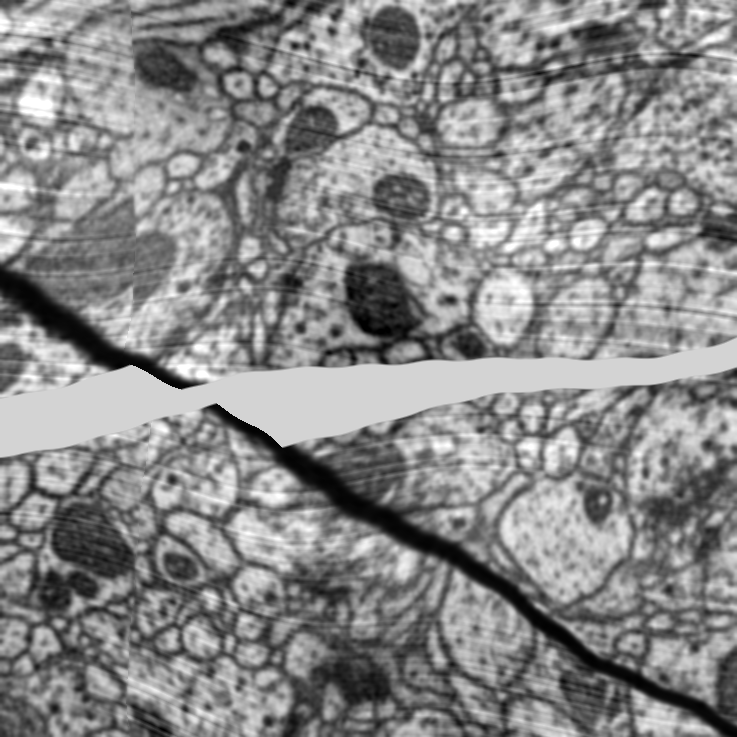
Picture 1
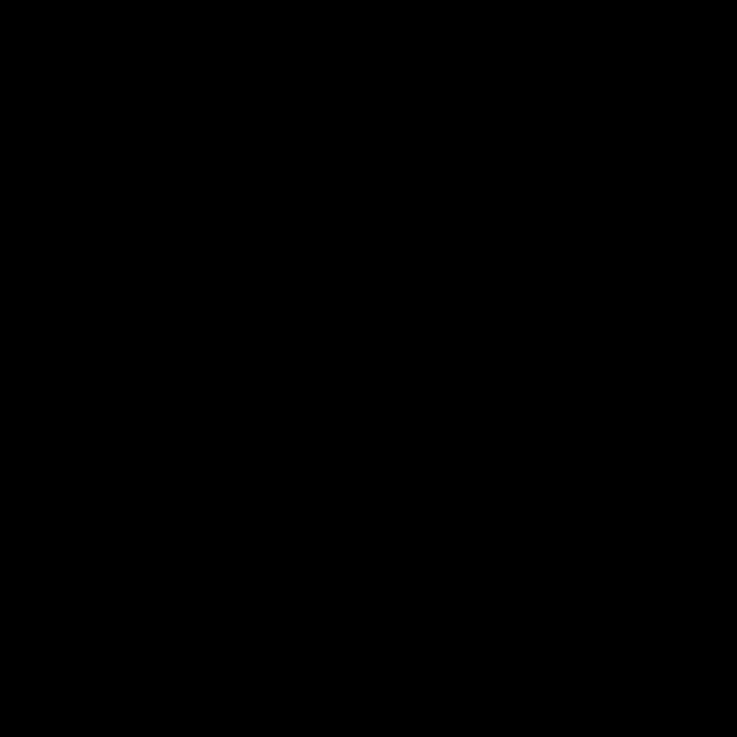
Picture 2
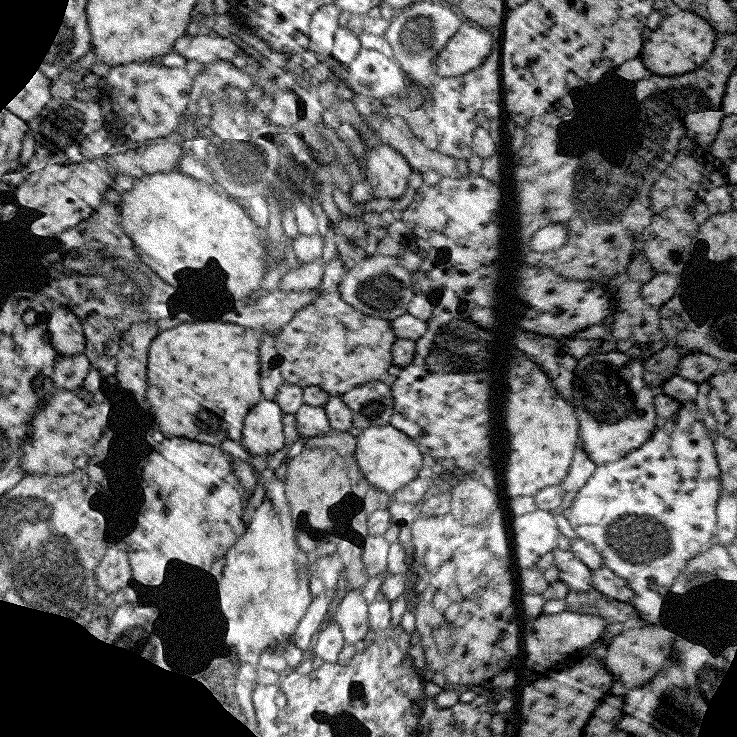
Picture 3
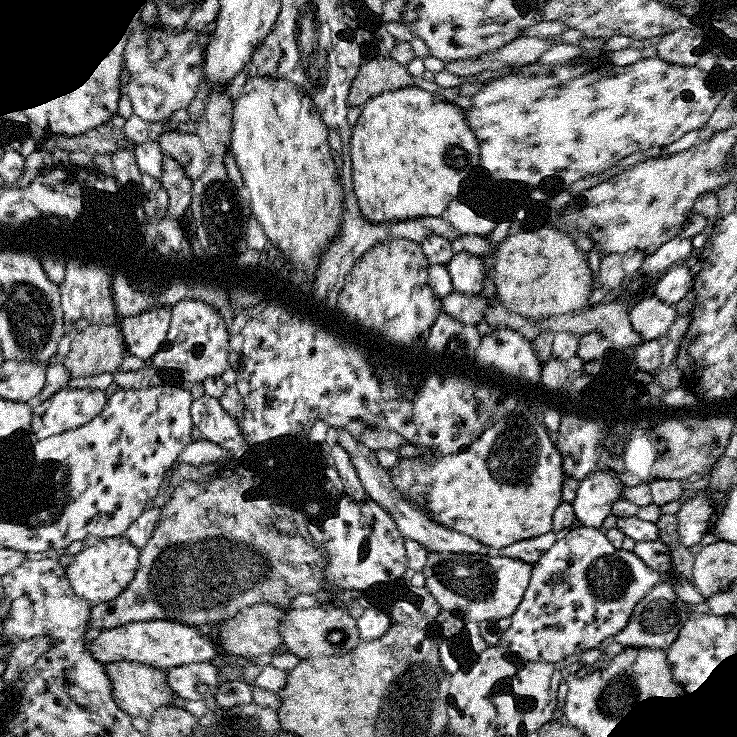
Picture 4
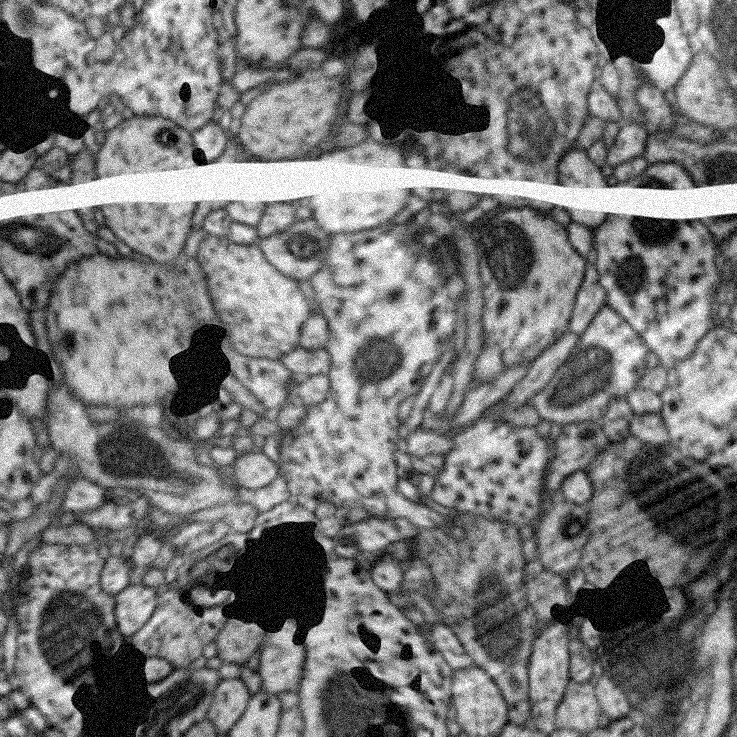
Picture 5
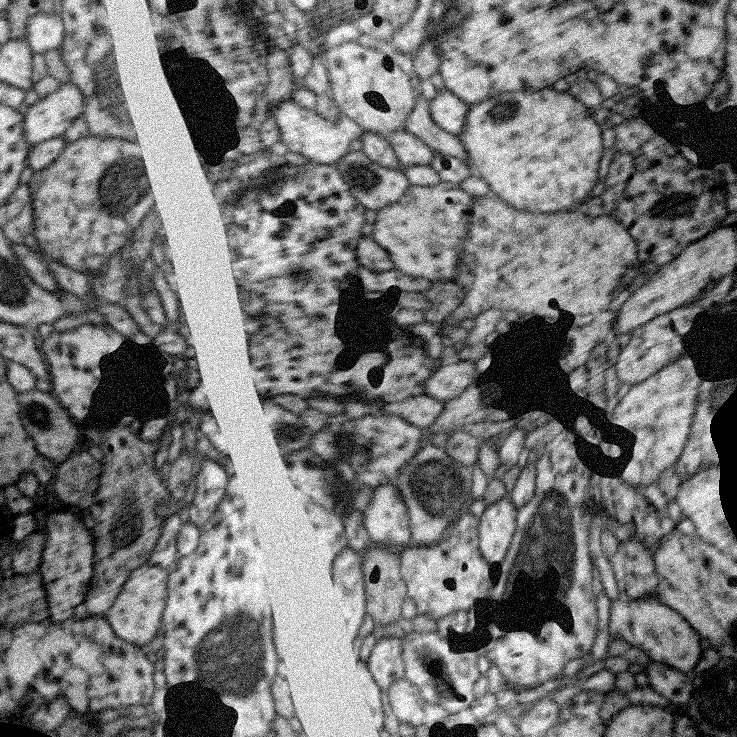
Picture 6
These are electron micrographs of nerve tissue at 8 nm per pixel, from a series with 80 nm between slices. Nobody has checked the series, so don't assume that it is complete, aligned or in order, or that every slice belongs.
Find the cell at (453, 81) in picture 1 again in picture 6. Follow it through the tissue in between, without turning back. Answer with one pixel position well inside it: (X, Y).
(14, 63)

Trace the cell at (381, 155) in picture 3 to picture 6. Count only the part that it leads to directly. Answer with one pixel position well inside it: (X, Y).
(452, 378)

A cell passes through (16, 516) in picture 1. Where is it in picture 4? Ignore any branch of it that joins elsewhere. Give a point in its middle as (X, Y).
(20, 384)

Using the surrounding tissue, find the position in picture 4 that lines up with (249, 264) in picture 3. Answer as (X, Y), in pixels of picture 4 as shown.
(301, 221)

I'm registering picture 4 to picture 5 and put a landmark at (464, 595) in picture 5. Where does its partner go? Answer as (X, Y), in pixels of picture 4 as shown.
(208, 532)

